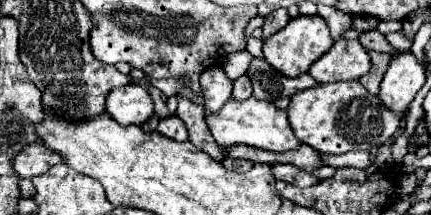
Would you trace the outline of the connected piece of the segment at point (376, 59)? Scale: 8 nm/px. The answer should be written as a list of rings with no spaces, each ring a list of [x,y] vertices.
[[[368,52],[370,54],[370,58],[372,58],[372,68],[370,68],[370,72],[366,74],[366,76],[362,76],[360,78],[360,82],[362,82],[362,86],[370,92],[370,94],[378,94],[378,86],[380,86],[380,80],[382,80],[382,76],[384,76],[384,72],[386,72],[386,68],[388,68],[388,62],[390,62],[390,54],[378,54],[378,52]]]

